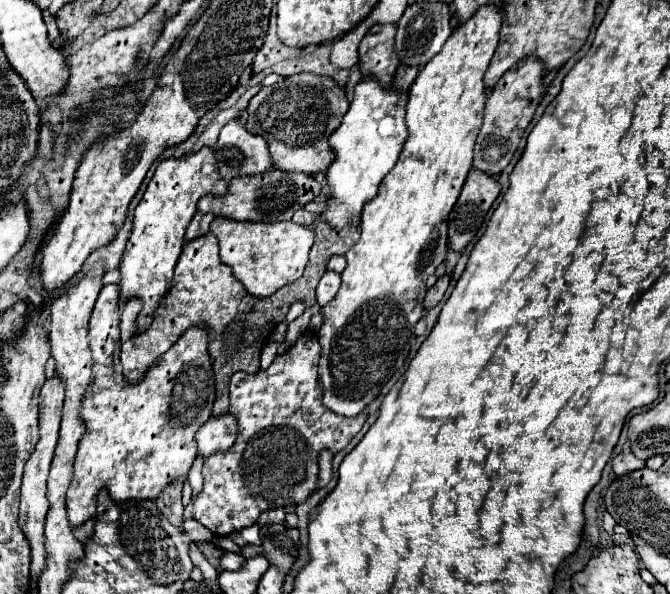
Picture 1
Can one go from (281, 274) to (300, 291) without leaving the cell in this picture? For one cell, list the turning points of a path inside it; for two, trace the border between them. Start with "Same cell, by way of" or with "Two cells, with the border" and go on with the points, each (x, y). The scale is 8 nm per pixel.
Two cells, with the border (243, 285), (250, 295), (259, 298), (273, 295), (278, 289), (285, 287), (288, 283), (296, 282), (302, 277), (309, 261), (311, 248)

